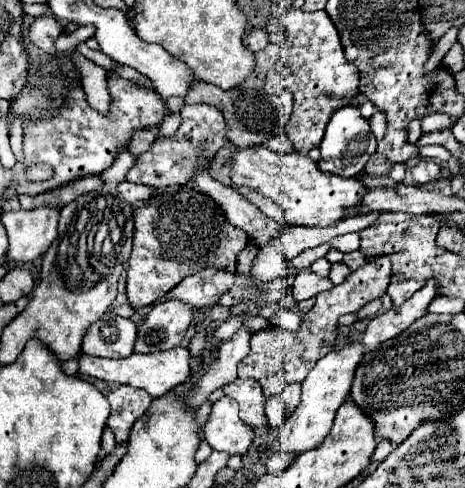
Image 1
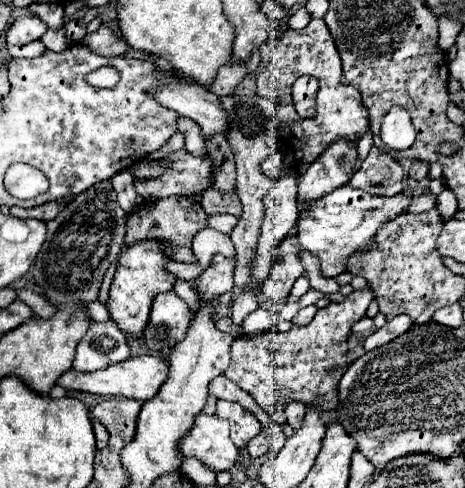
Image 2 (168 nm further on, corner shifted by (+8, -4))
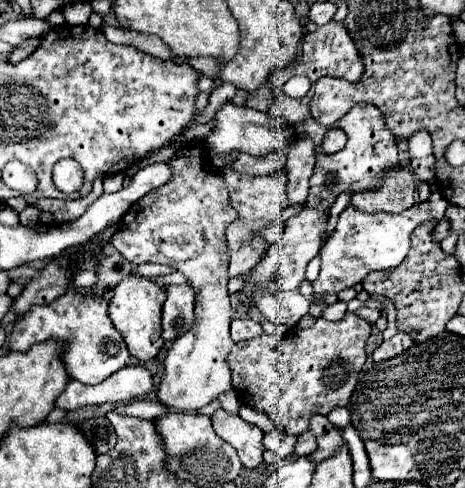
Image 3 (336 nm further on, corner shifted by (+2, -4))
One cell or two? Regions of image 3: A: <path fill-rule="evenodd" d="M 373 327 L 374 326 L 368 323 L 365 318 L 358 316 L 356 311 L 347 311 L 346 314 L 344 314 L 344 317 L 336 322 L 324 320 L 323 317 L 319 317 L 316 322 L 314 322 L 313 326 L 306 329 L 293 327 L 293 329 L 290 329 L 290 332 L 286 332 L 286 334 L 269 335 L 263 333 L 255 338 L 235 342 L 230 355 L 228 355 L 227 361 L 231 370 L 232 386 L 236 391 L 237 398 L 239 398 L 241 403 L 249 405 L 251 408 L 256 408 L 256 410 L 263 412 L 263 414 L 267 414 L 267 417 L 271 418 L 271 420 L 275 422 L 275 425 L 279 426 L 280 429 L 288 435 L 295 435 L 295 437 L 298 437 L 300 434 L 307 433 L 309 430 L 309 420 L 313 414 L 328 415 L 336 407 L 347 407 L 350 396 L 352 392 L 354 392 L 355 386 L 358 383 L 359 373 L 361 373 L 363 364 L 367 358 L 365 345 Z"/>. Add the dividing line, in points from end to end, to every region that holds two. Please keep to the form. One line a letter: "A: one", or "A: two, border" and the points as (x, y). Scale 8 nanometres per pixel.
A: one

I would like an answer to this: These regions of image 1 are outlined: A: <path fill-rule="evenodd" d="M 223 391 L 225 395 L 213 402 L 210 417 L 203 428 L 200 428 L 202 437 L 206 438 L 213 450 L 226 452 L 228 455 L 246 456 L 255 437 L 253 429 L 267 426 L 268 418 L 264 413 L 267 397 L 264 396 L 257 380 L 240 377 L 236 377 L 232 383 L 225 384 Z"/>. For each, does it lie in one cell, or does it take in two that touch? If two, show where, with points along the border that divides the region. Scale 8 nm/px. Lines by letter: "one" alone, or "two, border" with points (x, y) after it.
A: two, border (224, 395), (229, 395), (235, 401), (238, 405), (238, 416), (252, 429)

